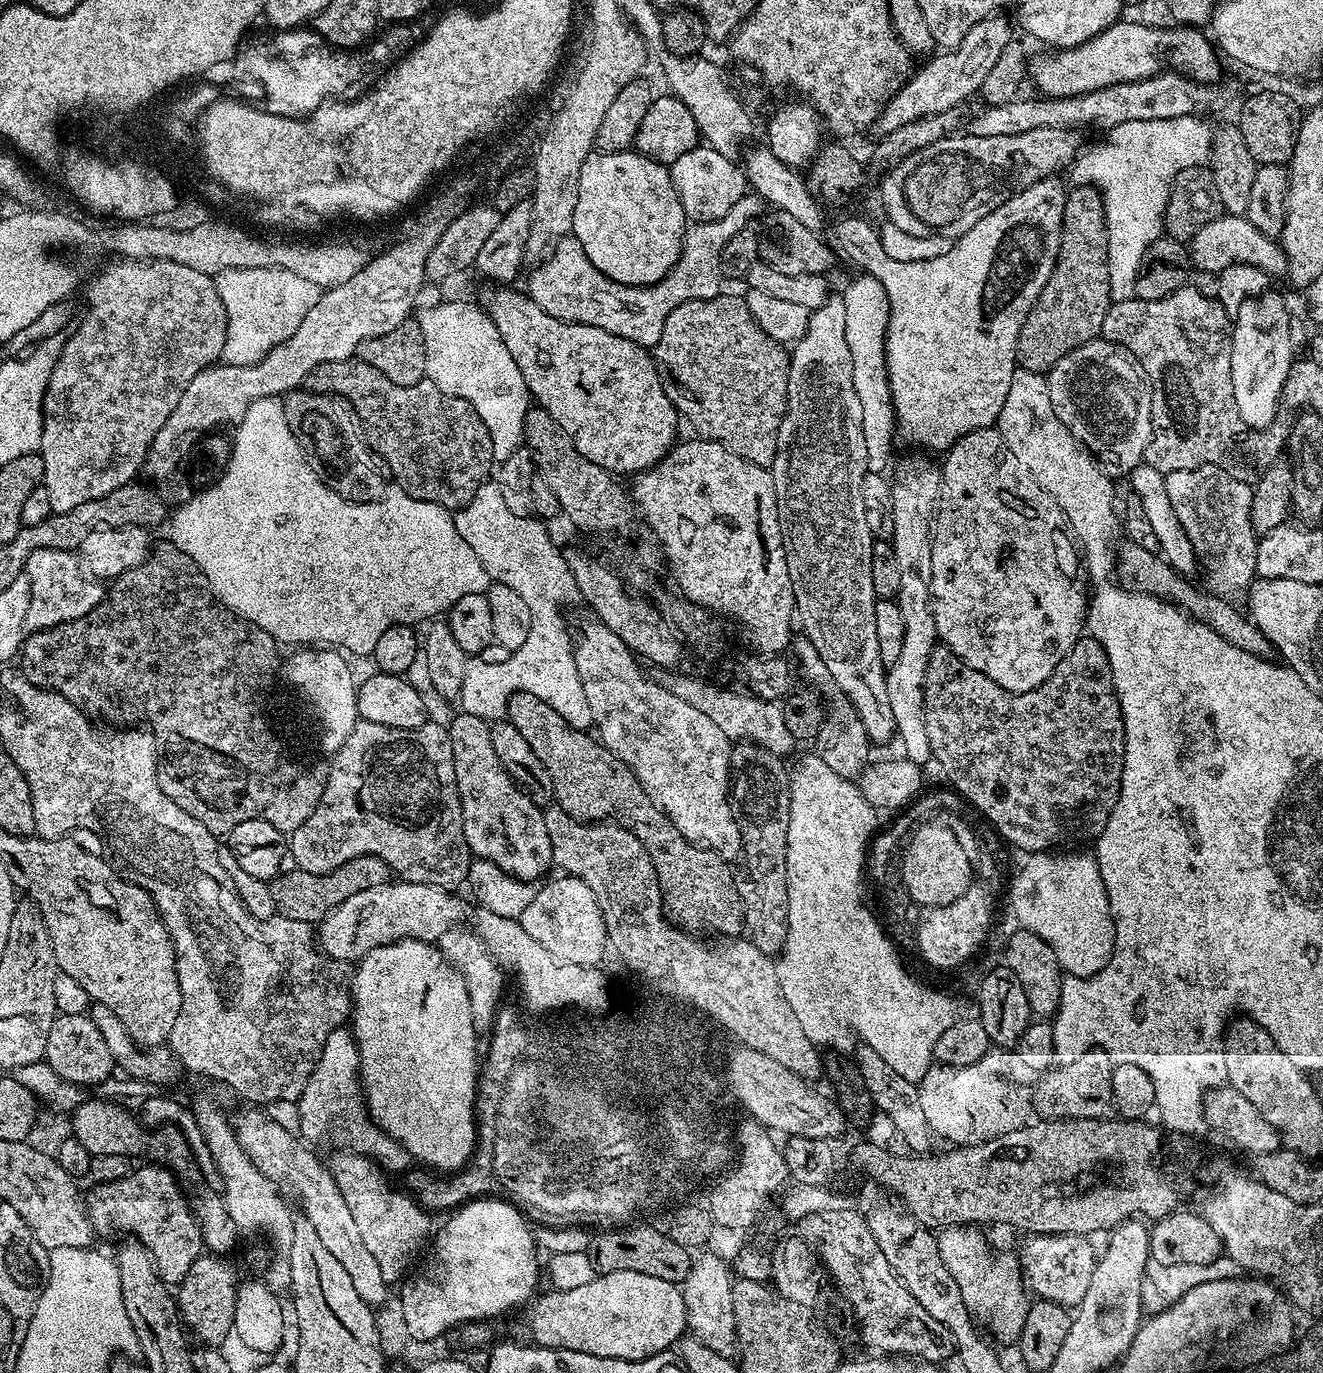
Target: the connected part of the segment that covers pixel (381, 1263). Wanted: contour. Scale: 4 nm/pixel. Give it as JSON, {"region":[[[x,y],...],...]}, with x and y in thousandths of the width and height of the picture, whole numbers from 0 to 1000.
{"region":[[[265,838],[254,838],[257,839],[252,840],[251,845],[249,844],[251,857],[252,861],[255,861],[255,867],[259,867],[259,873],[262,873],[262,878],[265,878],[265,885],[268,886],[268,891],[271,893],[274,902],[280,910],[280,914],[284,917],[286,924],[289,924],[289,931],[292,931],[295,934],[305,933],[309,924],[315,920],[314,914],[317,911],[320,913],[324,905],[325,898],[328,894],[328,891],[324,889],[324,883],[308,868],[302,865],[296,865],[293,863],[294,857],[292,856],[291,851],[284,845]]]}

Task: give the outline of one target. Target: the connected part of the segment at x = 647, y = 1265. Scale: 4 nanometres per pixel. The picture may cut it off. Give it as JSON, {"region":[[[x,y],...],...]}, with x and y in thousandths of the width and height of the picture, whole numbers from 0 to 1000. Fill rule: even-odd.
{"region":[[[484,891],[481,894],[479,893],[466,893],[463,897],[454,897],[447,901],[444,904],[444,916],[446,922],[452,928],[464,928],[464,925],[482,925],[482,928],[491,928],[491,931],[503,931],[503,934],[511,935],[516,933],[517,929],[519,928],[522,923],[521,910],[516,909],[512,905],[509,905],[507,900],[505,900],[498,894],[489,894],[488,892]]]}

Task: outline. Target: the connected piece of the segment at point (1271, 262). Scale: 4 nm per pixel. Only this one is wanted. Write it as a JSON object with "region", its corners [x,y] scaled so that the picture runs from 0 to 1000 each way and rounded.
{"region":[[[919,156],[910,161],[907,167],[899,173],[899,192],[905,198],[921,199],[930,192],[944,192],[958,198],[959,202],[970,202],[974,197],[974,189],[971,181],[962,173],[954,170],[941,157]]]}

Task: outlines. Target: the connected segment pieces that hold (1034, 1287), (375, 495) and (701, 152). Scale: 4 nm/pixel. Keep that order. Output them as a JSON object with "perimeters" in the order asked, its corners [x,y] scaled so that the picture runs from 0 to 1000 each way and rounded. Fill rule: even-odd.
{"perimeters":[[[[785,897],[773,901],[769,916],[773,934],[781,945],[797,950],[813,951],[821,940],[824,915],[819,907],[820,901],[813,897]]],[[[221,284],[214,289],[214,293],[216,307],[219,307],[219,313],[222,313],[222,319],[225,319],[228,325],[228,331],[231,336],[234,336],[234,342],[240,345],[240,348],[246,355],[252,357],[259,363],[264,364],[266,367],[281,367],[283,364],[290,363],[292,361],[291,342],[286,337],[284,330],[279,326],[271,302],[262,290],[252,288],[250,286],[240,287],[235,284]]],[[[527,106],[515,112],[515,115],[508,119],[506,125],[517,157],[525,163],[540,162],[540,159],[546,159],[546,156],[550,156],[552,150],[555,150],[555,147],[564,141],[562,122],[556,117],[549,115],[549,112],[543,112],[543,109],[534,106]]]]}

